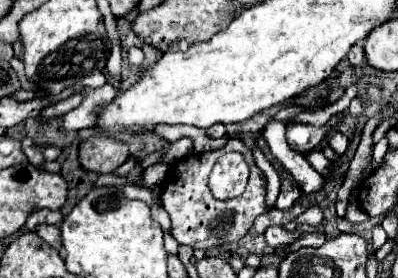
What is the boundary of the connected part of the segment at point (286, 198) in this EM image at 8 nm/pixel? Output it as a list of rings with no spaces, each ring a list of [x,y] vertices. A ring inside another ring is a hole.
[[[275,166],[281,179],[280,193],[275,203],[275,208],[285,211],[290,209],[301,196],[300,187],[293,182],[292,176],[282,166]]]

